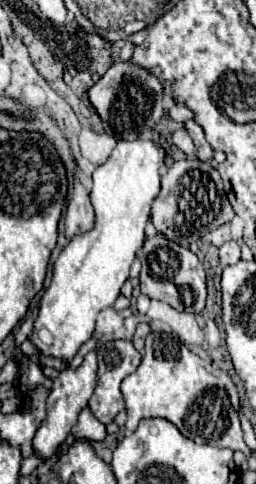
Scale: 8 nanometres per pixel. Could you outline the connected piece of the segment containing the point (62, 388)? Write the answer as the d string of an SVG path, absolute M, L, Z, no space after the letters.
M94 349L84 357L80 367L76 367L76 369L68 367L54 379L52 391L48 395L48 417L46 417L44 425L38 429L38 433L34 437L34 451L36 451L38 457L42 457L42 459L52 457L56 453L56 447L70 435L72 427L78 421L80 411L88 405L88 399L94 393L96 369L98 369L98 359L96 359L96 349Z

